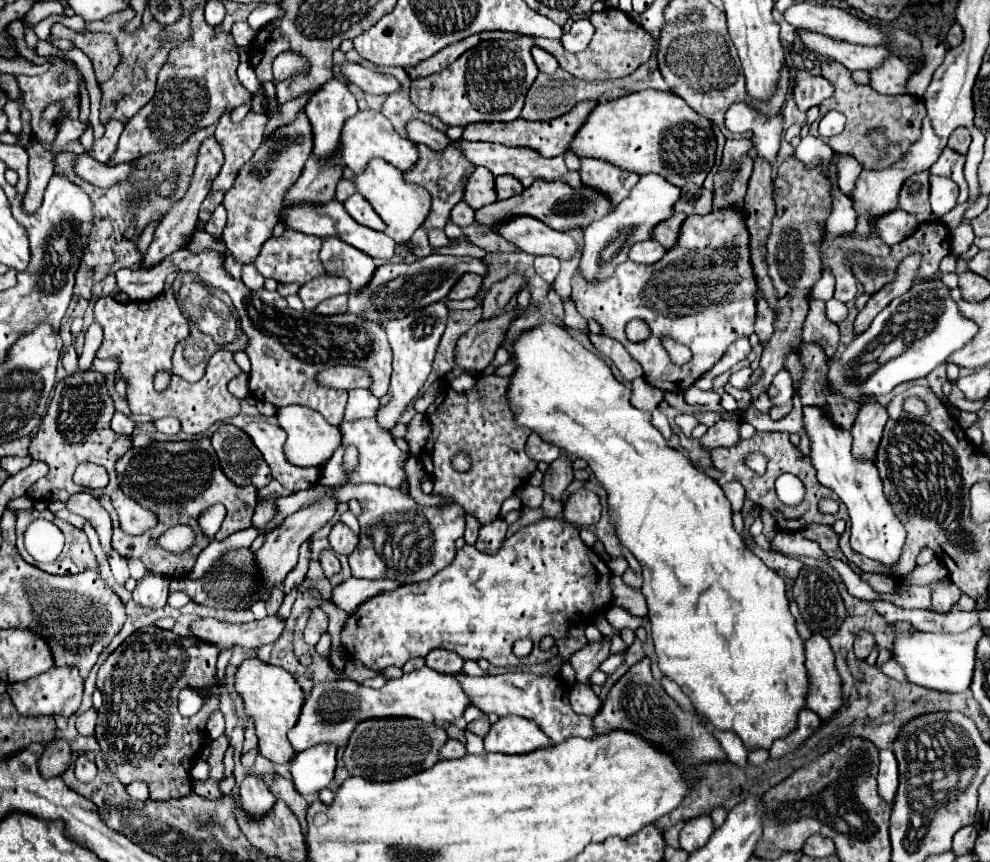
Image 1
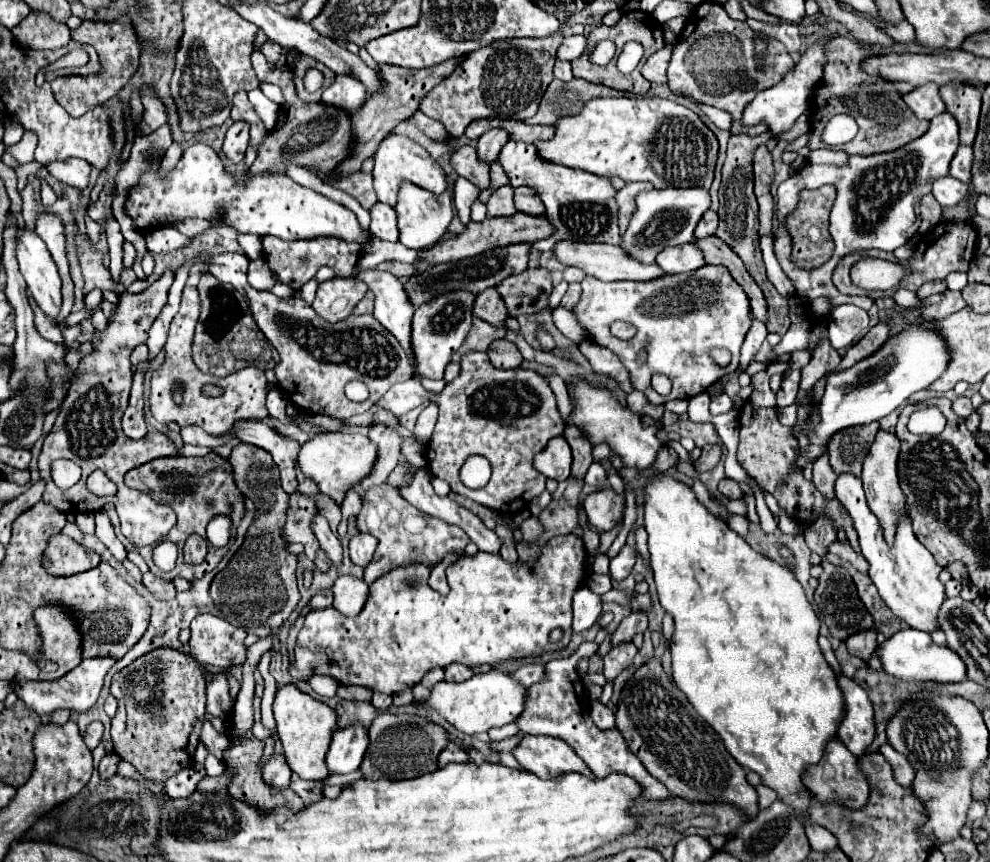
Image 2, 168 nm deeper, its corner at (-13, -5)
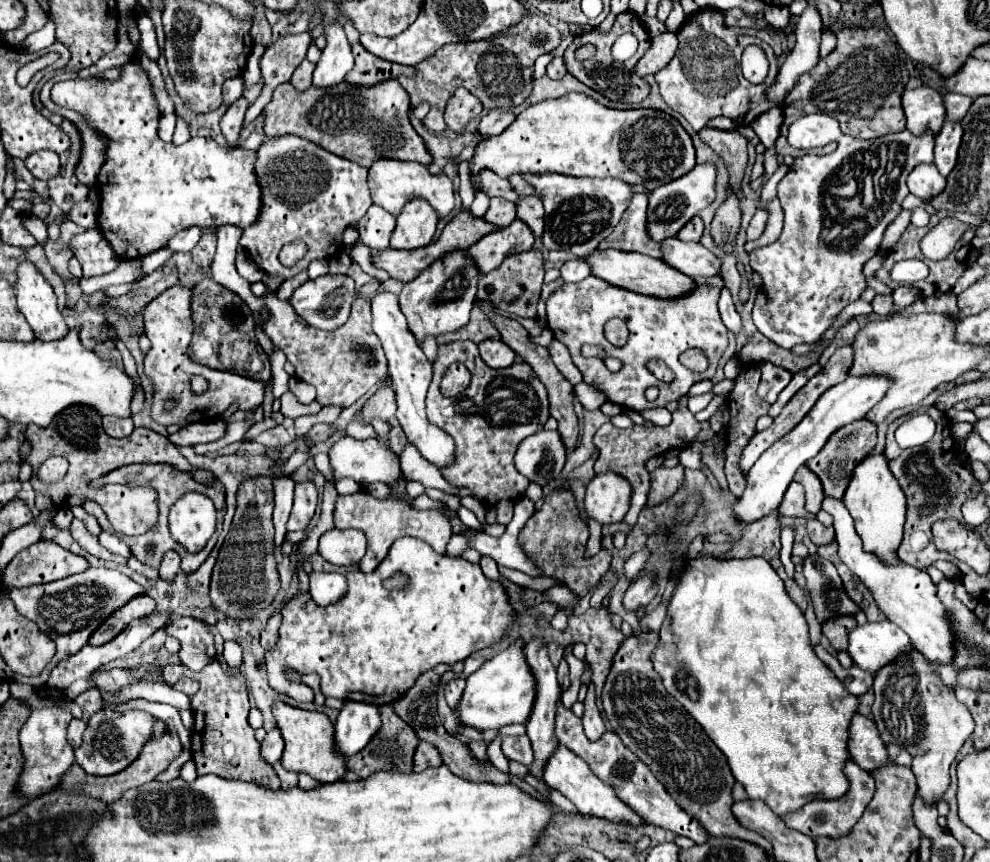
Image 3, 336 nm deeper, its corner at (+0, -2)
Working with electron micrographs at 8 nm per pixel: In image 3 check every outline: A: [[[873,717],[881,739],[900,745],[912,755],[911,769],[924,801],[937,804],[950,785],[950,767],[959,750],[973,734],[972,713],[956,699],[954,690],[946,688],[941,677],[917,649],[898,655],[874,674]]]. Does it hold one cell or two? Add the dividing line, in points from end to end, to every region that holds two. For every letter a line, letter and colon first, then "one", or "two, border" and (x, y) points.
A: one

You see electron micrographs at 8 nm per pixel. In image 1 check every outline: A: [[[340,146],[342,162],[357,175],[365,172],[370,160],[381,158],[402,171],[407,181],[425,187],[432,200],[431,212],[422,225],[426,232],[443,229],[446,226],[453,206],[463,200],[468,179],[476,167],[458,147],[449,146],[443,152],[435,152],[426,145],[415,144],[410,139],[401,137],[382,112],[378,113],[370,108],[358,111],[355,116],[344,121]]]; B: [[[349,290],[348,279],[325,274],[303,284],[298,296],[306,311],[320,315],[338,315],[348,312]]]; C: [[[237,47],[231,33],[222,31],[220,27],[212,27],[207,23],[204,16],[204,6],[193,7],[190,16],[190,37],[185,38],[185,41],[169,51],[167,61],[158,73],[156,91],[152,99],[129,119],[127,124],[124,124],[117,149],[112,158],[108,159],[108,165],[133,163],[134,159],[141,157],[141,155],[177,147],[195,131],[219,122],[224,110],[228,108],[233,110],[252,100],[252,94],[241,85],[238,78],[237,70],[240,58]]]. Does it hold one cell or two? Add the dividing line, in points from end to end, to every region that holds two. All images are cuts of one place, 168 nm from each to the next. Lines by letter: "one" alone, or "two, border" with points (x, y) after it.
A: two, border (417, 144), (416, 162), (410, 169), (402, 172)
B: two, border (347, 294), (341, 293), (330, 296), (323, 300), (314, 310)
C: one

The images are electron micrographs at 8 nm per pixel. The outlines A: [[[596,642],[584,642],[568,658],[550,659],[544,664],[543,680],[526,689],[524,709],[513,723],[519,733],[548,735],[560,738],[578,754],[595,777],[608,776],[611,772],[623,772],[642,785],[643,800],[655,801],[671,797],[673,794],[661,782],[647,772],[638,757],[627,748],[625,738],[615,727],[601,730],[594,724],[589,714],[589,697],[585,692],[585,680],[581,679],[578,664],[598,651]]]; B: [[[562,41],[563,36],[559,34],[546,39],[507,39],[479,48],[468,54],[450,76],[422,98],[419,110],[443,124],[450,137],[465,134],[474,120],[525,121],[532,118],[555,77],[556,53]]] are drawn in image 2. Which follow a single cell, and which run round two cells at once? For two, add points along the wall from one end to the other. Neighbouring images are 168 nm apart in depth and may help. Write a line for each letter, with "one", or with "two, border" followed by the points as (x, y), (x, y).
A: one
B: one

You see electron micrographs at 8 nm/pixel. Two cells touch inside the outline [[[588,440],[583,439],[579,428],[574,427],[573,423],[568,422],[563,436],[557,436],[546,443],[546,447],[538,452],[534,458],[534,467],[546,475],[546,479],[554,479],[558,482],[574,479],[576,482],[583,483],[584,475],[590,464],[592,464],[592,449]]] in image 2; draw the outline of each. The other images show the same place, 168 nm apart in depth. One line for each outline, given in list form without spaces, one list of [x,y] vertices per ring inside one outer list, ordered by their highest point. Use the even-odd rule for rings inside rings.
[[[571,422],[567,423],[563,437],[568,441],[573,457],[570,478],[576,480],[576,482],[583,483],[584,475],[586,475],[590,464],[593,462],[591,453],[593,447],[591,447],[588,440],[583,439],[579,428],[574,427]]]
[[[557,436],[546,443],[546,447],[536,454],[534,458],[534,467],[538,472],[541,472],[541,474],[545,474],[546,479],[553,478],[558,482],[562,482],[570,479],[572,462],[573,457],[568,441],[565,440],[563,436]]]

